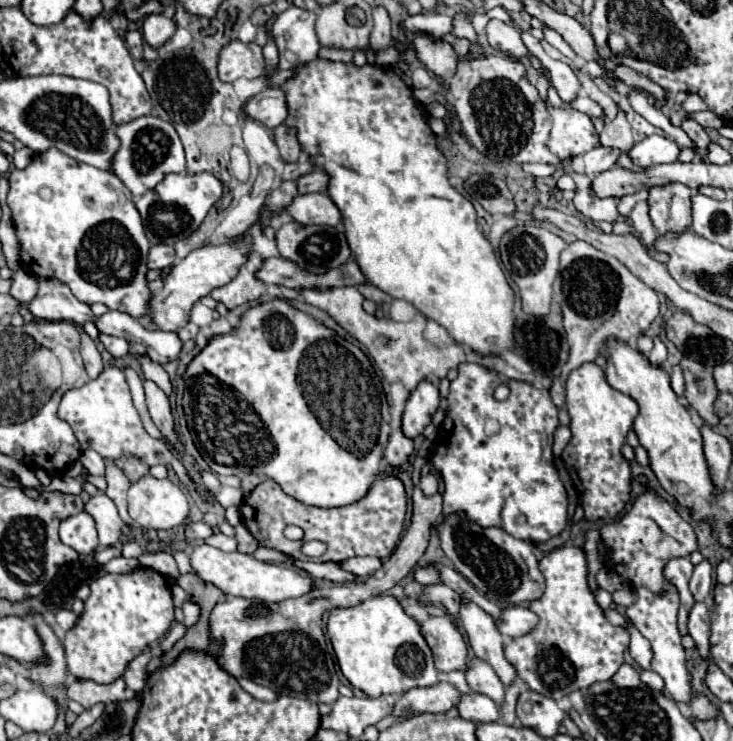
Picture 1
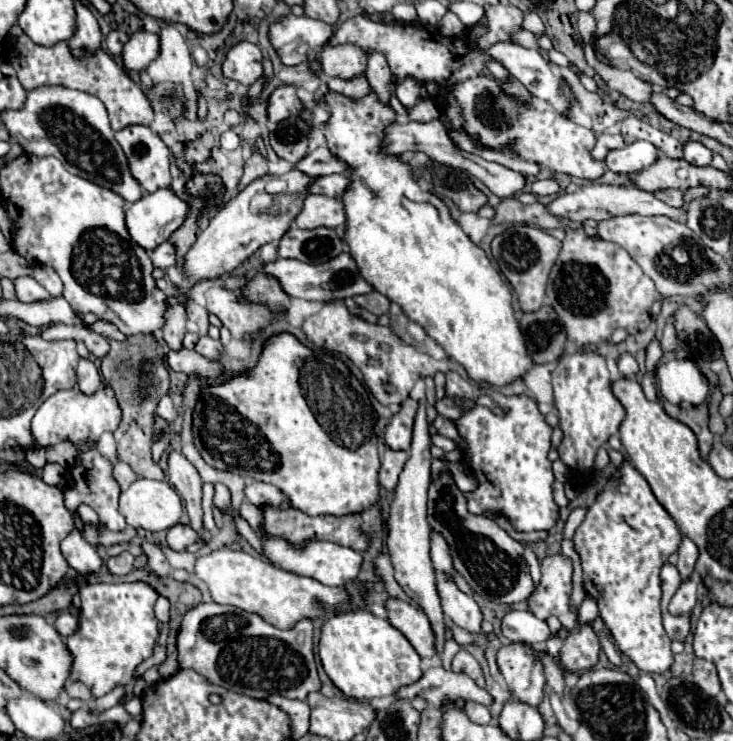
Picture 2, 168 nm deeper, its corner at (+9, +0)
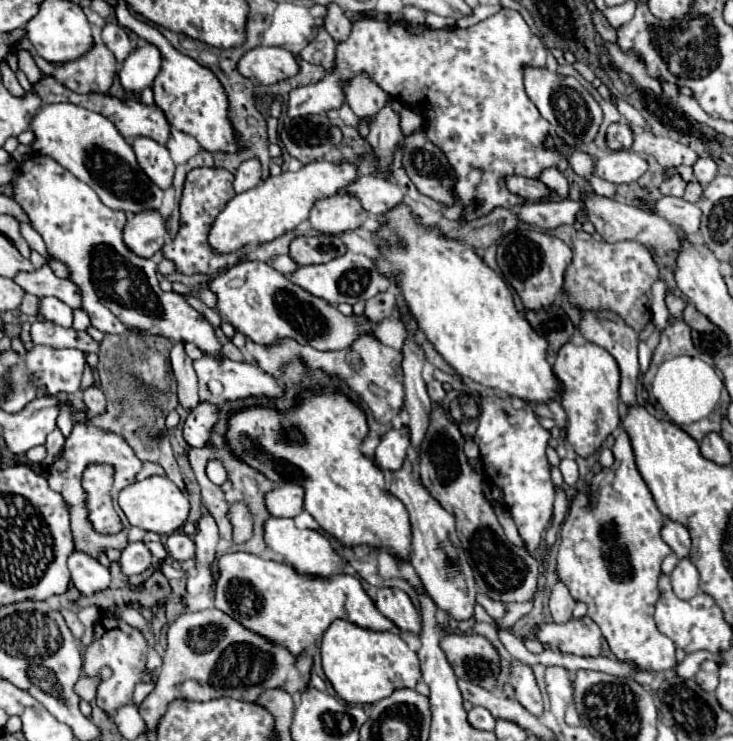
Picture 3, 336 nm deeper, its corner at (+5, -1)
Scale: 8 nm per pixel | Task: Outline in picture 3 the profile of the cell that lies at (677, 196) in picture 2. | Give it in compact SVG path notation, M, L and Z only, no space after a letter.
M676 173L676 175L670 175L662 185L660 185L660 191L664 193L664 195L674 195L674 197L682 197L684 195L684 187L686 187L686 183L684 183L684 179Z

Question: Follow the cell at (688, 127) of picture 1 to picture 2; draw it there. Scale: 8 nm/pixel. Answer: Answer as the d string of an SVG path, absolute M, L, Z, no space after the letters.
M688 140L684 144L684 160L688 160L694 166L708 166L712 160L712 152L702 142Z

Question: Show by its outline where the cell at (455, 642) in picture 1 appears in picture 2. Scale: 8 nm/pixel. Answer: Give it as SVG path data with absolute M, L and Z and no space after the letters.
M390 598L386 602L386 610L388 610L390 624L394 624L394 628L398 628L410 640L410 644L416 648L420 658L436 656L436 634L432 630L428 616L420 608Z

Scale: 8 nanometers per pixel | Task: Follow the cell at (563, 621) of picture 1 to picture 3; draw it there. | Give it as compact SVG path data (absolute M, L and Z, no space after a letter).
M516 661L512 665L510 683L516 689L516 699L520 701L520 705L524 709L528 709L532 715L540 717L544 713L544 709L542 709L542 695L540 695L540 689L536 685L532 669L528 665Z

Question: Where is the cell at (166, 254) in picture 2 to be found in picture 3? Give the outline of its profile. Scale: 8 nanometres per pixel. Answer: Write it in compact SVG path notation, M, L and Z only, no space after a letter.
M192 169L186 177L184 183L184 193L182 193L182 201L180 201L180 229L176 239L170 245L164 245L162 255L170 261L176 263L176 269L184 275L194 275L194 273L202 273L202 275L216 275L220 273L224 267L236 265L240 259L246 257L248 247L242 247L234 253L216 253L210 243L208 243L208 233L210 227L214 223L214 219L218 217L218 213L226 207L226 203L236 195L232 189L232 181L234 175L226 169Z

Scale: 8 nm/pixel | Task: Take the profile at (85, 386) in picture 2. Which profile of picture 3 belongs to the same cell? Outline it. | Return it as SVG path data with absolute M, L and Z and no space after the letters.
M98 387L86 389L84 395L82 395L82 399L84 399L86 407L88 407L94 415L106 413L106 397L104 397L104 393L102 393Z

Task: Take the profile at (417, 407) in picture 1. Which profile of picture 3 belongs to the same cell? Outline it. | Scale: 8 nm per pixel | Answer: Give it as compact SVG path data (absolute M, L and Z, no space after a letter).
M408 427L390 429L374 453L374 463L382 471L398 471L406 459L406 449L410 445L410 431Z

